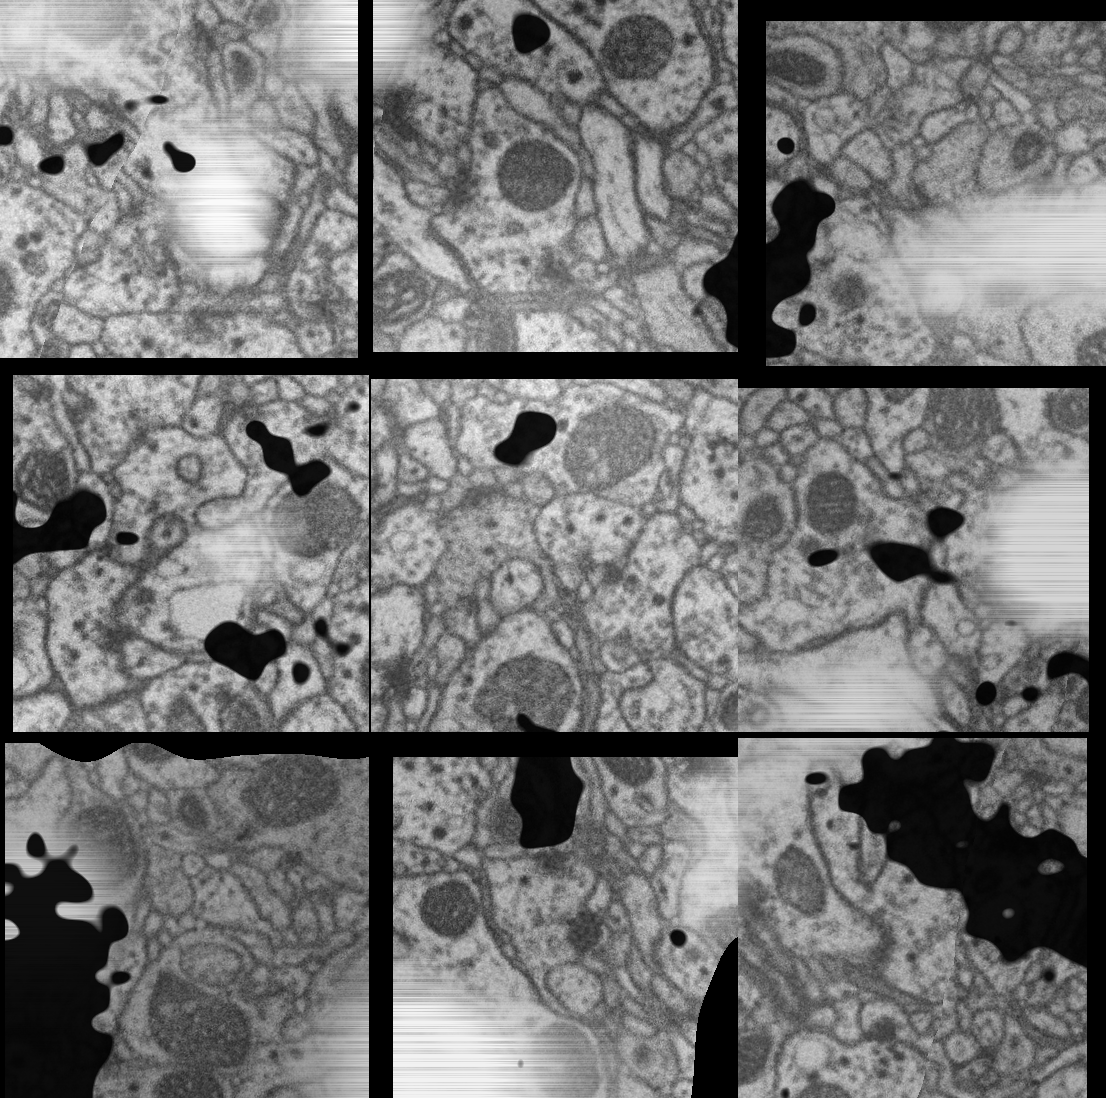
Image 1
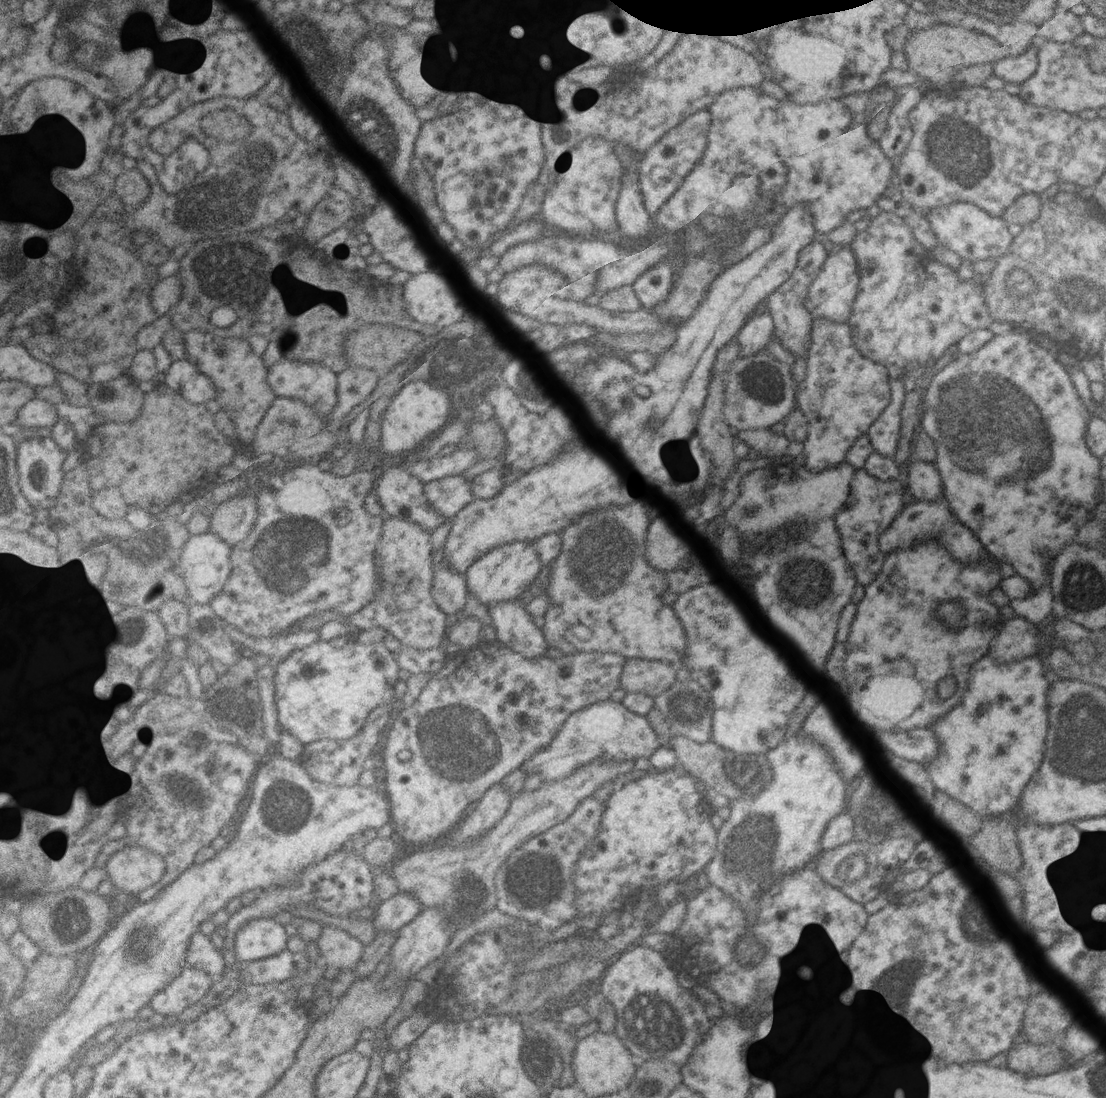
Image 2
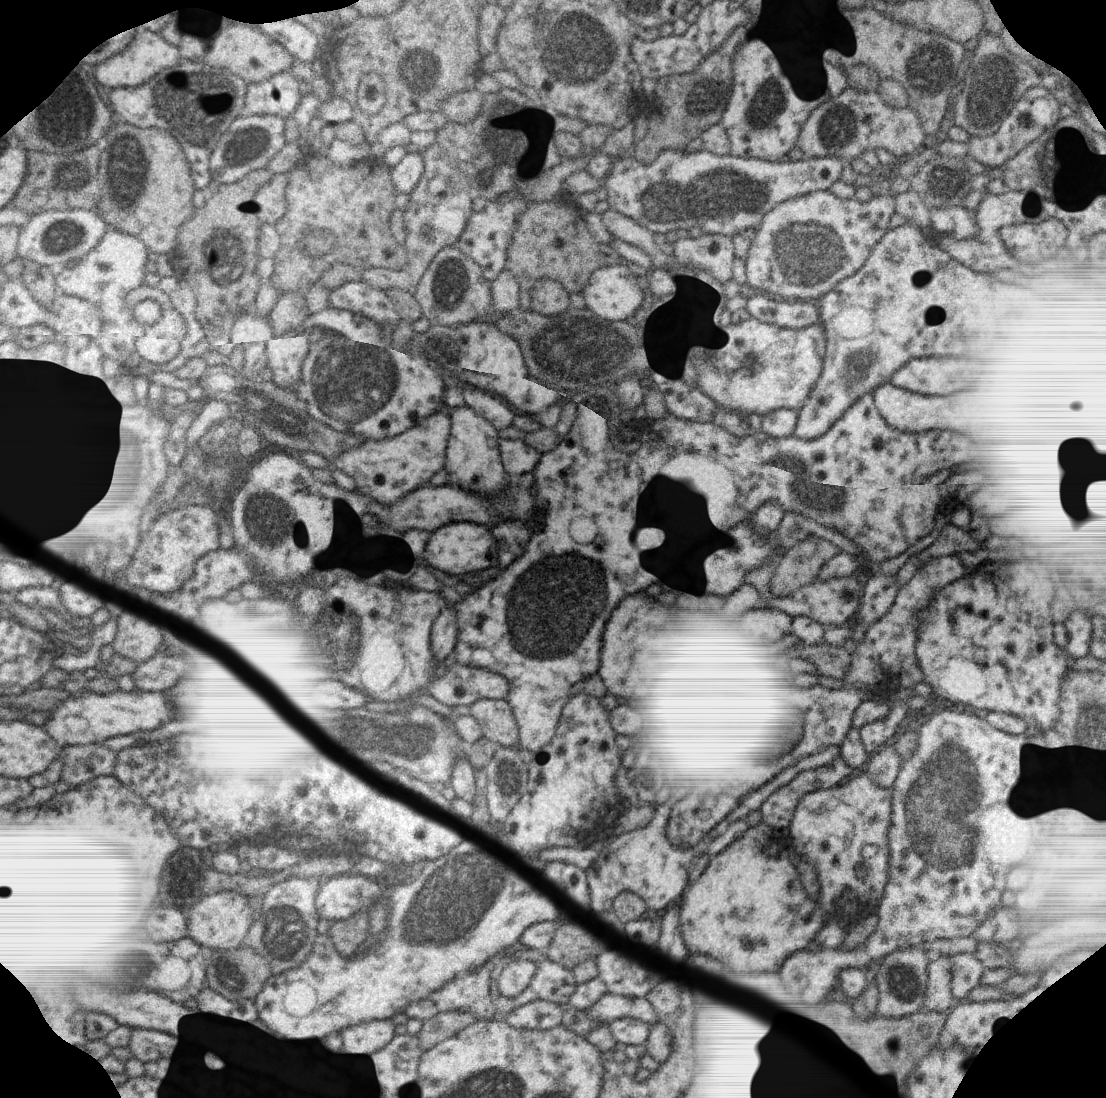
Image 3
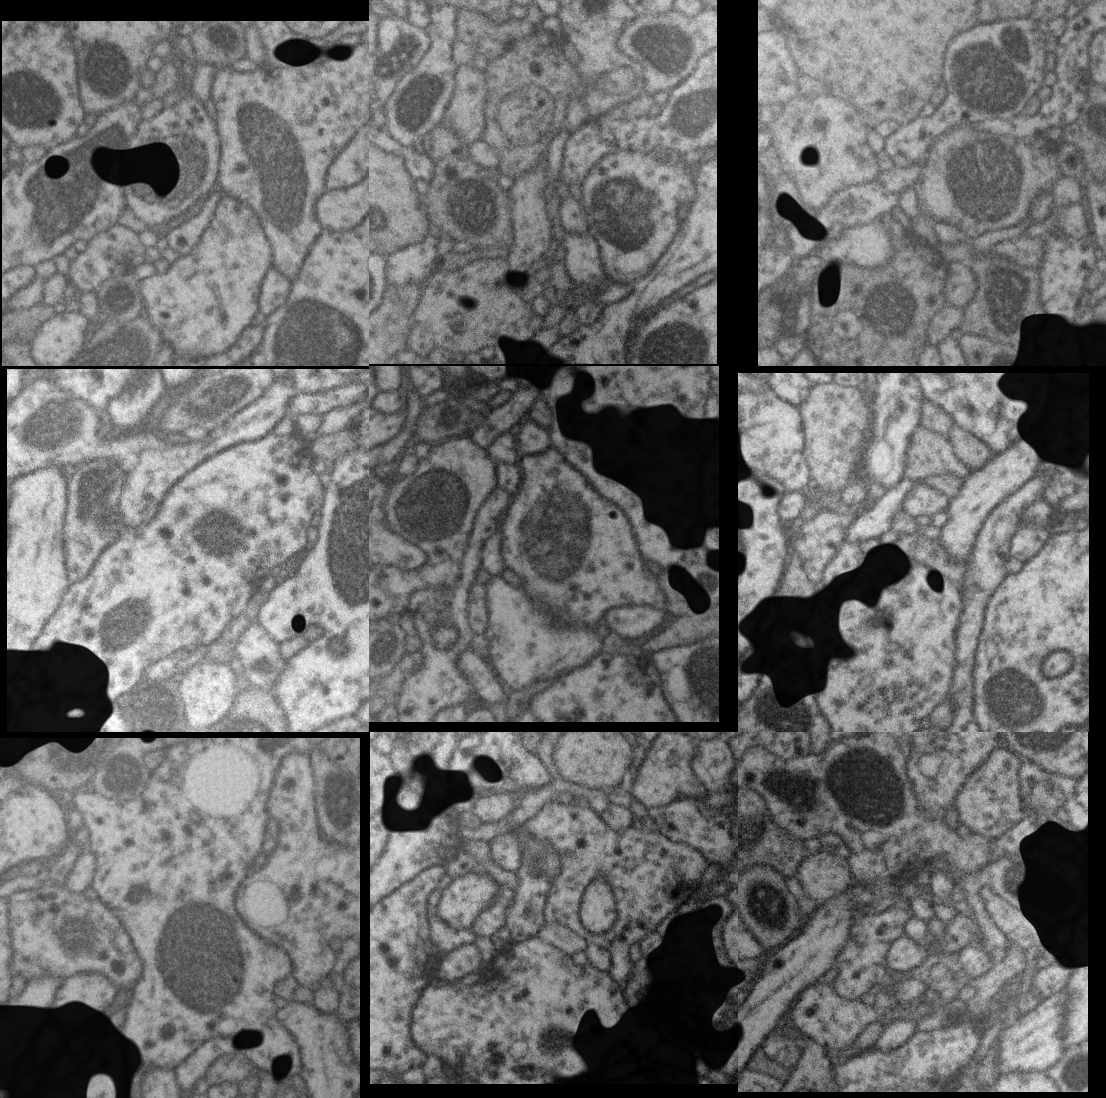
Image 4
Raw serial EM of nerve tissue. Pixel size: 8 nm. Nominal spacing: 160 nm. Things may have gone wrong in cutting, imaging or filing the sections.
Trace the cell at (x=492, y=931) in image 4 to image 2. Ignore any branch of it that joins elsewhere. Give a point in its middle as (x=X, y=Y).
(x=792, y=150)

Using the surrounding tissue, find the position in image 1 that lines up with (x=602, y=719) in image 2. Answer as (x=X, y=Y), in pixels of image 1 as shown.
(x=496, y=6)

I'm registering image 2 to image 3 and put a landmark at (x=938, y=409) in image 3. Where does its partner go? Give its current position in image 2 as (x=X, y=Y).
(x=705, y=182)

